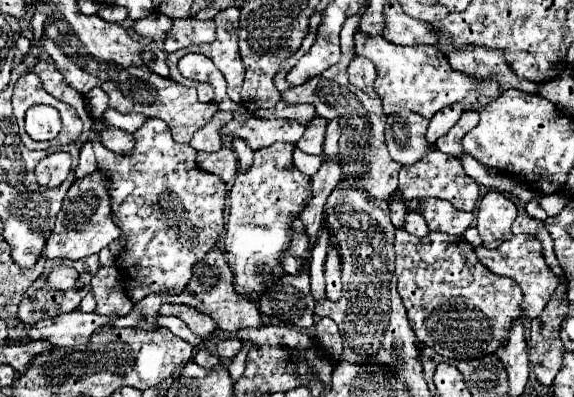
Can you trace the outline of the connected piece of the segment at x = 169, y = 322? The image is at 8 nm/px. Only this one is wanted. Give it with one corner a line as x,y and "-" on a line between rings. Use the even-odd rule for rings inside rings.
158,317
158,325
160,325
160,327
166,327
166,329
172,331
172,333
176,333
176,337
182,337
184,341
190,341
194,347
198,347
198,345
204,343
204,339
198,337
198,335
194,335
194,333
186,327
186,323
184,323
182,319
178,319
178,317

